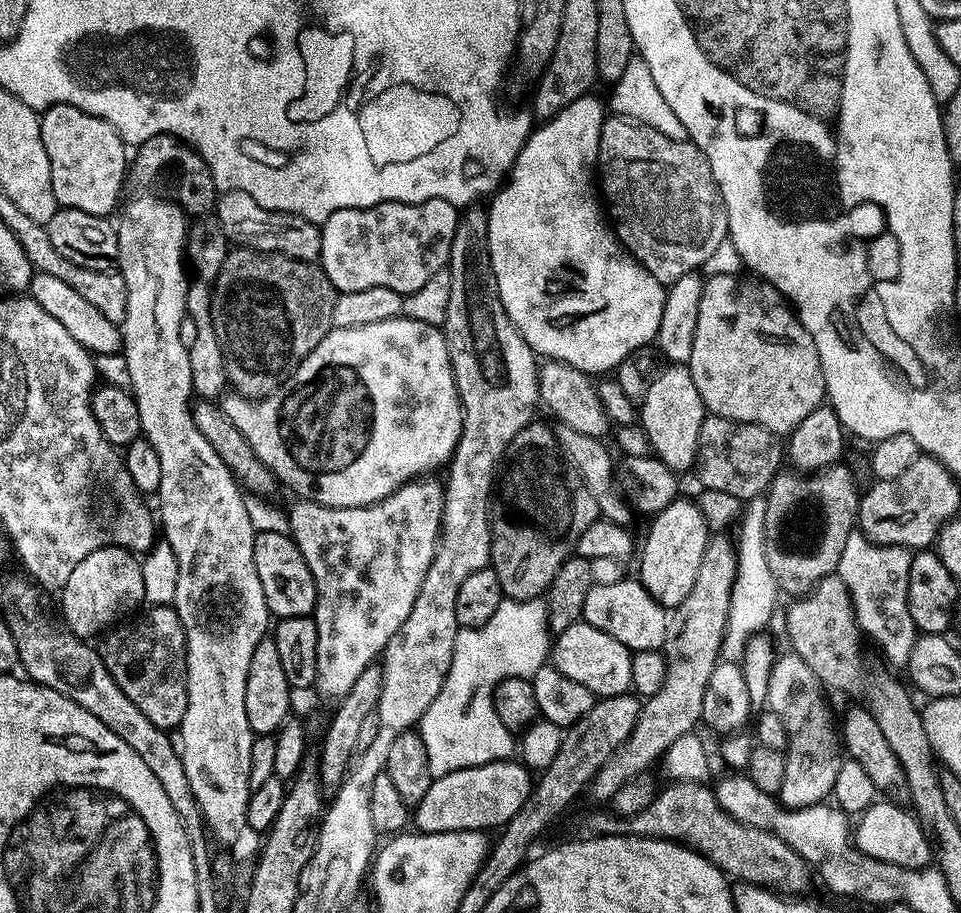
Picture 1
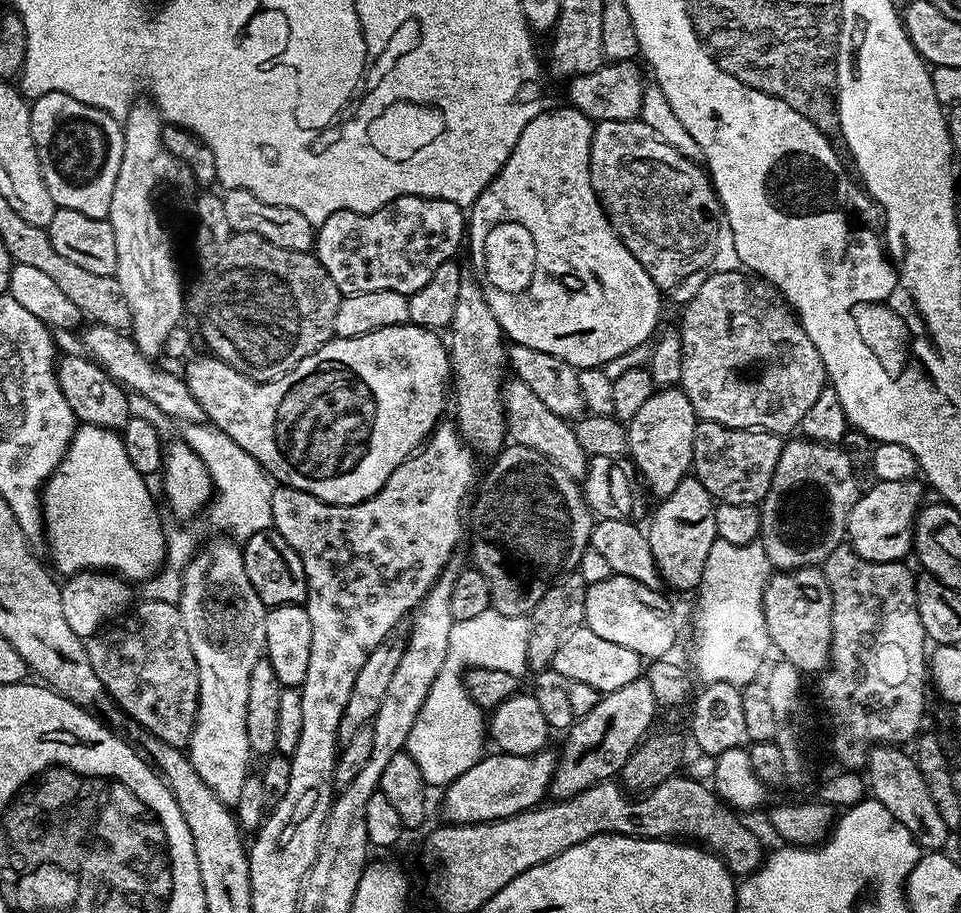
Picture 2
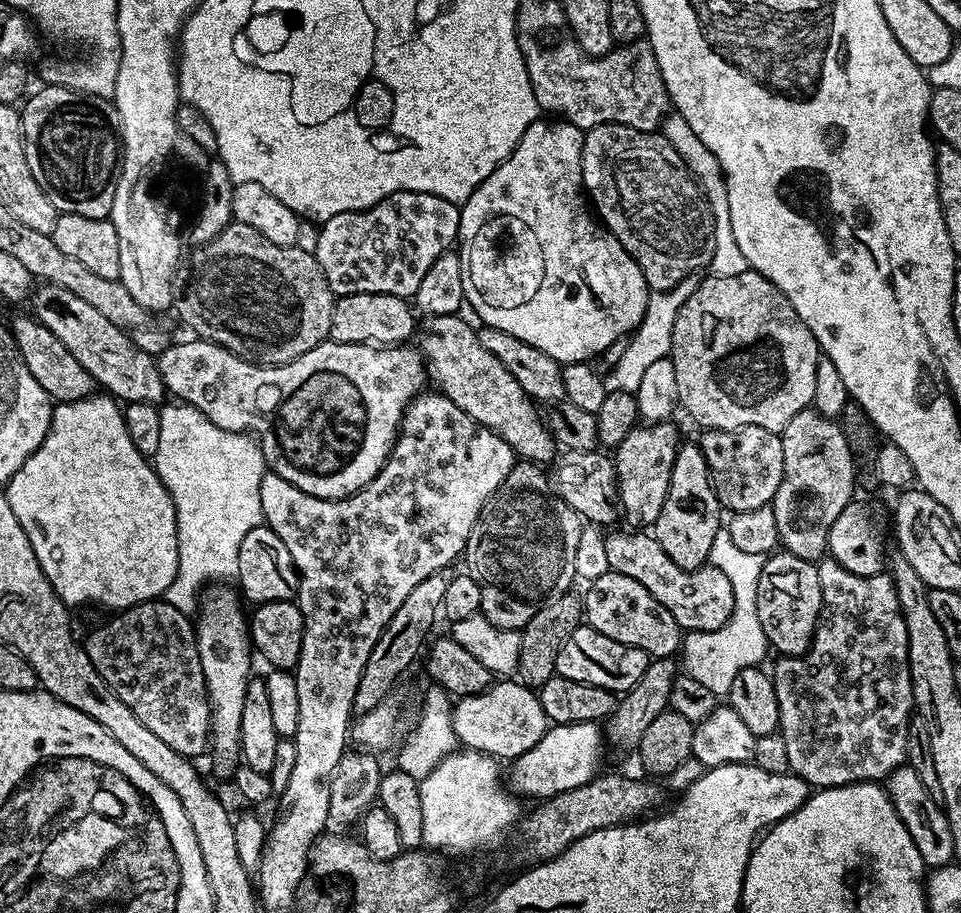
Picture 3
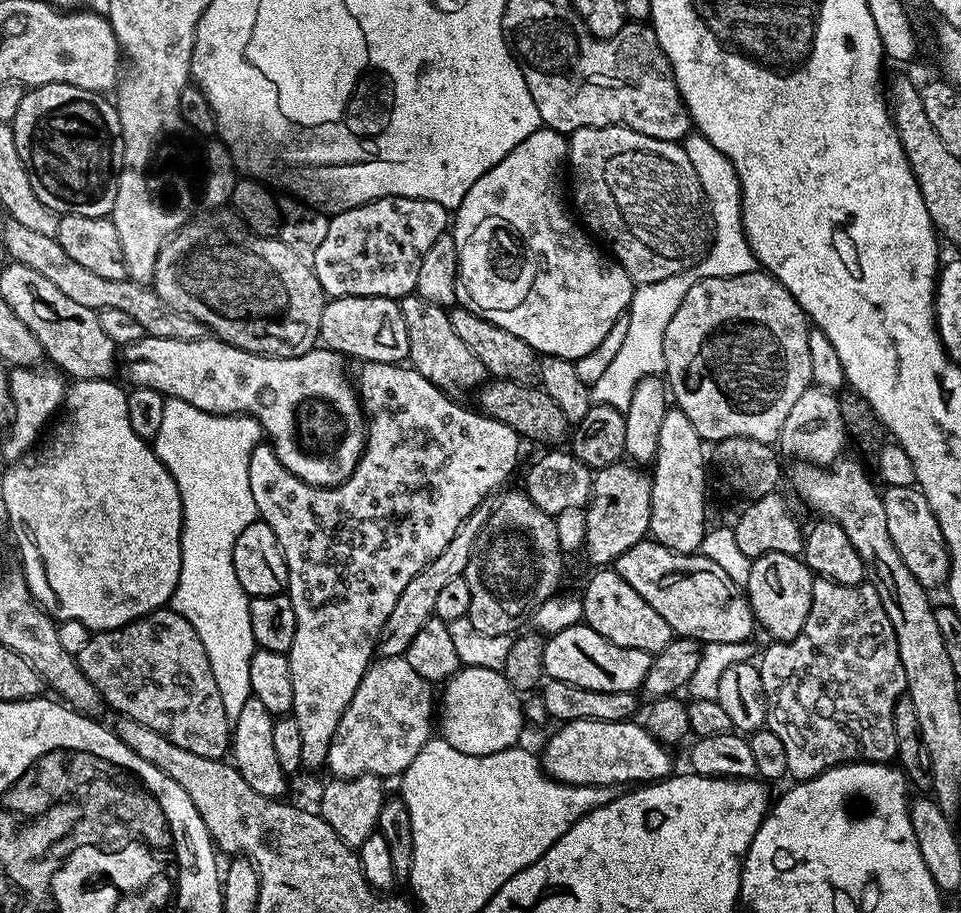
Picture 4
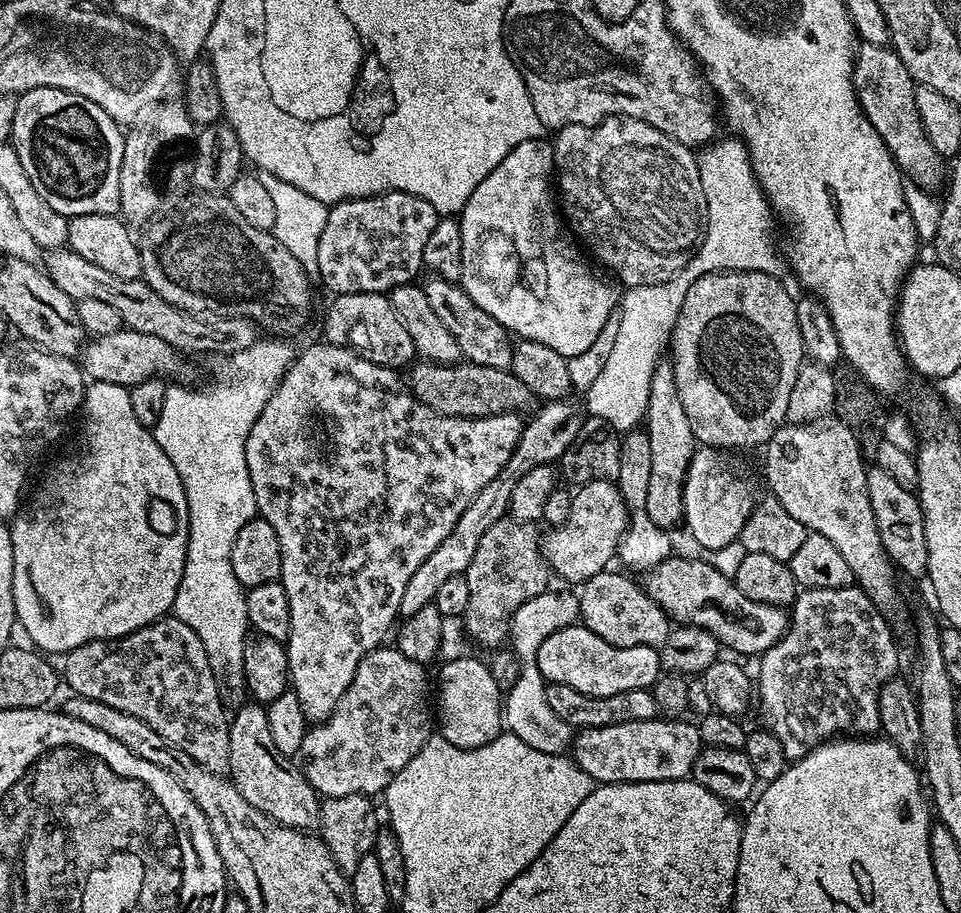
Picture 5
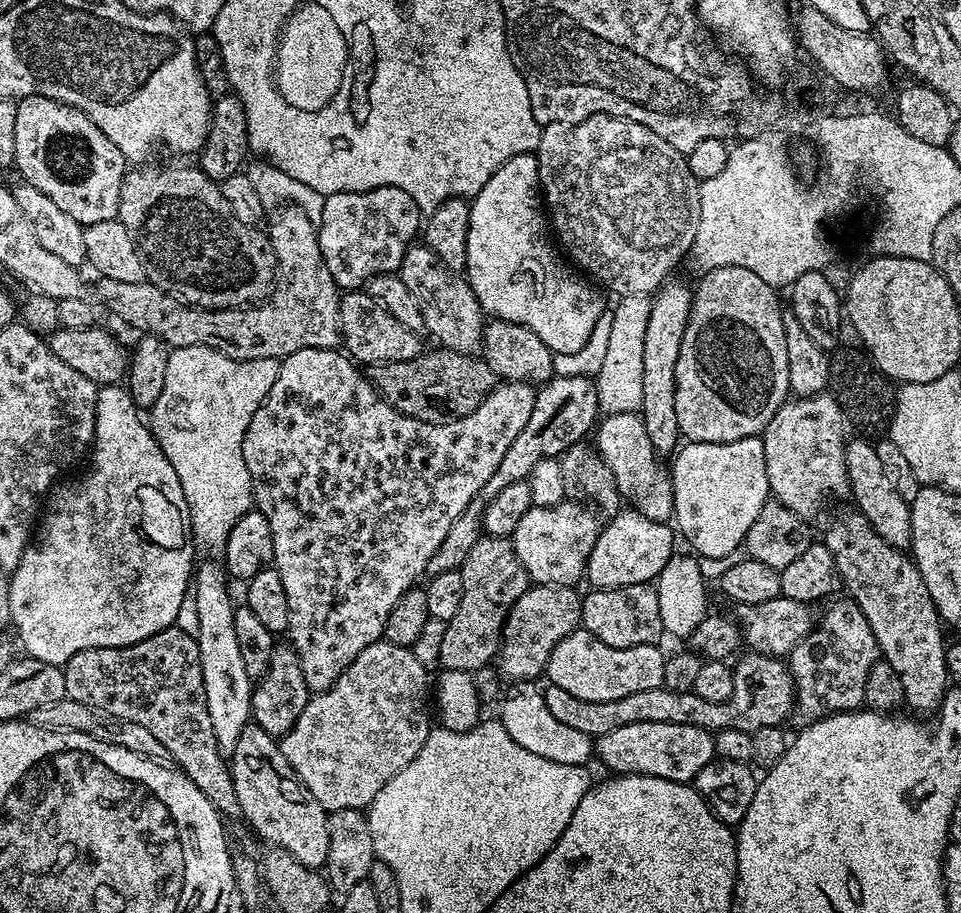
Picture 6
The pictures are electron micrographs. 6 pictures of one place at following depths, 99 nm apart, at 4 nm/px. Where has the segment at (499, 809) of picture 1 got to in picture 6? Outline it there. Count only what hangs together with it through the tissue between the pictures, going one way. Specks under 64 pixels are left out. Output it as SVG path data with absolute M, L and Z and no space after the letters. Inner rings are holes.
M634 722L634 726L622 726L619 730L610 730L610 734L595 737L594 743L595 759L600 759L609 768L609 773L666 778L679 784L695 781L698 770L702 770L702 766L706 766L716 756L713 733L698 726L678 726L670 722Z

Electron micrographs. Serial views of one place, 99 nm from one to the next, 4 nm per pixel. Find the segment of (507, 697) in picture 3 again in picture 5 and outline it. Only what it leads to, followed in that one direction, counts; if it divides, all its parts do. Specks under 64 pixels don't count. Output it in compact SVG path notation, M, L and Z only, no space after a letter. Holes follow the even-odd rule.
M474 656L447 659L440 670L440 690L436 697L436 728L452 746L477 749L502 731L502 693L496 686L489 665Z

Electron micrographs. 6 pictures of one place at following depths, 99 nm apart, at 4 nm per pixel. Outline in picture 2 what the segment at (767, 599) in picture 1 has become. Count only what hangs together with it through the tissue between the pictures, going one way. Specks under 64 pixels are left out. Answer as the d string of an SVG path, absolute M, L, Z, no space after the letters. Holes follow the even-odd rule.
M719 538L710 546L710 554L706 554L706 566L702 570L700 587L700 609L692 620L692 664L696 667L695 675L701 676L704 684L714 682L730 682L743 686L755 681L765 671L764 659L770 653L770 641L764 617L764 587L768 584L770 565L766 558L766 550L760 543L734 546L734 542L726 542Z

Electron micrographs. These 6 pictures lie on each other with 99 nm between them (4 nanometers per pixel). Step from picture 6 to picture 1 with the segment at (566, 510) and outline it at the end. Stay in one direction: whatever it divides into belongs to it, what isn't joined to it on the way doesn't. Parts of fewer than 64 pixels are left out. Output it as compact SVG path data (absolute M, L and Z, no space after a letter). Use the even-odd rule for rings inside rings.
M669 363L656 373L650 390L646 390L638 408L638 422L646 430L646 438L656 459L661 460L670 471L677 474L683 474L696 463L698 430L705 415L702 394L698 394L698 386L694 386L690 370L683 364L674 363Z

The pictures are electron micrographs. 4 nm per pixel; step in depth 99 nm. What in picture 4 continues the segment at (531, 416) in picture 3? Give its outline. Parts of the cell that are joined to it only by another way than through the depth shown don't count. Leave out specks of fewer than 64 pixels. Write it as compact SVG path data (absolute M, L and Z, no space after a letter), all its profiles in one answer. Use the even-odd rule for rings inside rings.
M418 295L401 296L399 301L402 319L406 322L406 335L410 341L407 363L422 378L430 378L440 388L472 388L483 385L486 373L482 362L478 362L478 354L458 338L457 331L450 322L448 312L434 302L426 302L426 298Z

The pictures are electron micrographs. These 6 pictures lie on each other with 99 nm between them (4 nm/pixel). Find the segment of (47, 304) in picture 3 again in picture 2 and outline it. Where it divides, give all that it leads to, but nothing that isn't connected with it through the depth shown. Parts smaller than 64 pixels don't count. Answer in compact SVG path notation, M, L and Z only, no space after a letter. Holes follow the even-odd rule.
M98 323L87 326L88 328L80 334L85 353L127 391L142 394L170 420L178 420L180 424L197 424L203 421L201 406L190 393L187 381L181 375L157 368L156 362L151 357L142 355L136 349L136 344L127 333L111 330Z

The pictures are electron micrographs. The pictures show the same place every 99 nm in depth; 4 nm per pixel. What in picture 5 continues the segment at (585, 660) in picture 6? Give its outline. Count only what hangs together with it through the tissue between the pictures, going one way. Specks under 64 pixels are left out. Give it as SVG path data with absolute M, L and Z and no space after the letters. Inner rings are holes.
M579 623L550 634L537 650L538 668L549 684L571 686L591 696L622 694L622 690L651 689L662 674L659 651L650 646L614 646Z

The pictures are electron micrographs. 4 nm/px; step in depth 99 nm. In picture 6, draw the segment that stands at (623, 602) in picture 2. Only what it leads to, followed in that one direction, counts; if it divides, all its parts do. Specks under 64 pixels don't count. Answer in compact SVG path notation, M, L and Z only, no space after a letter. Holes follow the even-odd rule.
M651 583L622 586L621 588L597 588L589 593L589 596L585 595L581 602L580 623L583 631L594 634L594 638L606 642L606 646L615 648L661 643L660 636L665 635L665 630L662 626L662 614L658 610L658 594Z

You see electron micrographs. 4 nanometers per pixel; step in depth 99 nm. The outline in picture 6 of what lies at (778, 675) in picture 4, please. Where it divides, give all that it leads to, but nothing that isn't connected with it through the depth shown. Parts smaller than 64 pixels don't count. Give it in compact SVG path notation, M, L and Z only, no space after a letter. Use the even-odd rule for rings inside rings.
M836 598L827 605L824 616L817 619L816 627L786 658L786 663L792 669L792 682L796 685L795 715L801 716L804 722L821 720L823 716L830 716L833 712L855 712L864 704L864 687L866 674L881 659L880 647L874 638L874 630L870 630L870 622L866 622L866 614L850 598Z

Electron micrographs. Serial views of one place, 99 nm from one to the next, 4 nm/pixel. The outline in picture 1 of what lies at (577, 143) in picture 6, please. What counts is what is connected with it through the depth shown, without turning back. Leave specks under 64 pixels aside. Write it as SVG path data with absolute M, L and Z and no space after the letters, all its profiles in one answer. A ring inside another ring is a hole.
M613 115L611 118L605 119L602 126L602 138L598 146L598 154L600 155L598 161L598 184L602 189L603 203L606 205L606 216L615 231L616 238L627 248L628 255L637 260L647 272L654 274L654 278L658 278L661 284L669 286L682 278L683 275L690 275L697 270L703 269L706 258L710 258L710 254L714 254L714 250L718 250L718 246L722 246L722 242L729 239L728 211L724 205L720 187L714 182L710 162L706 162L702 150L697 144L693 144L691 140L666 138L666 134L658 134L658 130L647 128L644 124L625 120L623 116Z

